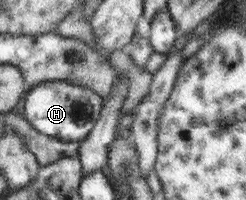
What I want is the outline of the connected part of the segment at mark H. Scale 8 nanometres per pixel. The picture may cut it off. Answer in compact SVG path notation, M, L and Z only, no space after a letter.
M62 80L45 81L33 89L28 89L21 110L35 131L65 142L82 142L94 130L101 117L104 99L89 87Z

